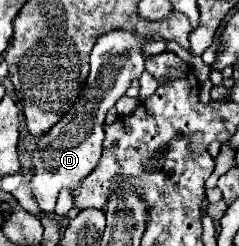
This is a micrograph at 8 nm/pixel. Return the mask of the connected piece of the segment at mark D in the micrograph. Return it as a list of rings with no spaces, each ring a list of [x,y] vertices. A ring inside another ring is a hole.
[[[108,32],[100,36],[92,54],[90,54],[90,76],[76,104],[46,132],[36,140],[36,148],[32,152],[32,198],[38,206],[52,214],[58,194],[62,188],[72,188],[76,182],[86,178],[92,168],[96,168],[102,156],[102,140],[104,140],[104,118],[106,112],[126,94],[132,80],[140,78],[144,72],[144,56],[140,56],[142,44],[148,40],[140,40],[140,36],[132,36],[130,32]]]

